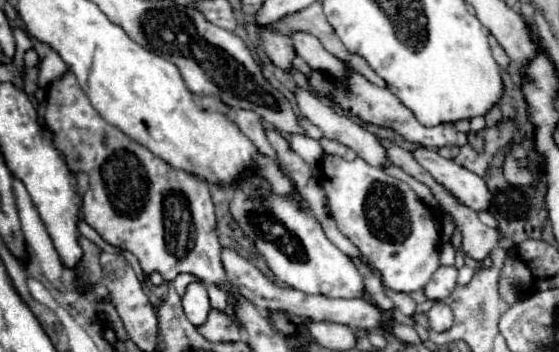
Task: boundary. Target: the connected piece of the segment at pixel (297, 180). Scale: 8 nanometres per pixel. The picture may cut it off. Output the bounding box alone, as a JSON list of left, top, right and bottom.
[266,128,312,190]

